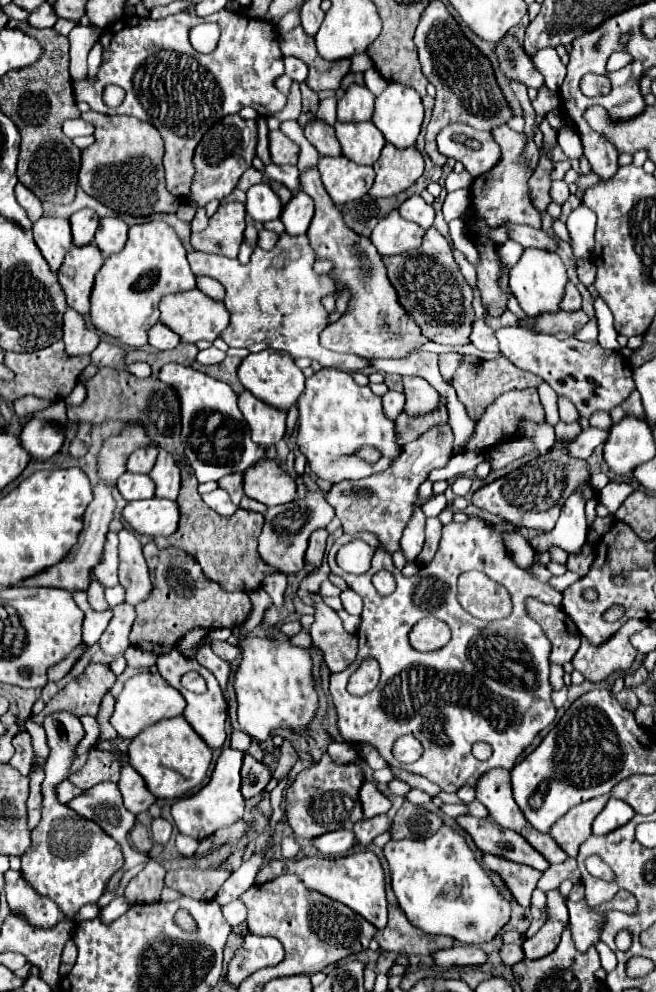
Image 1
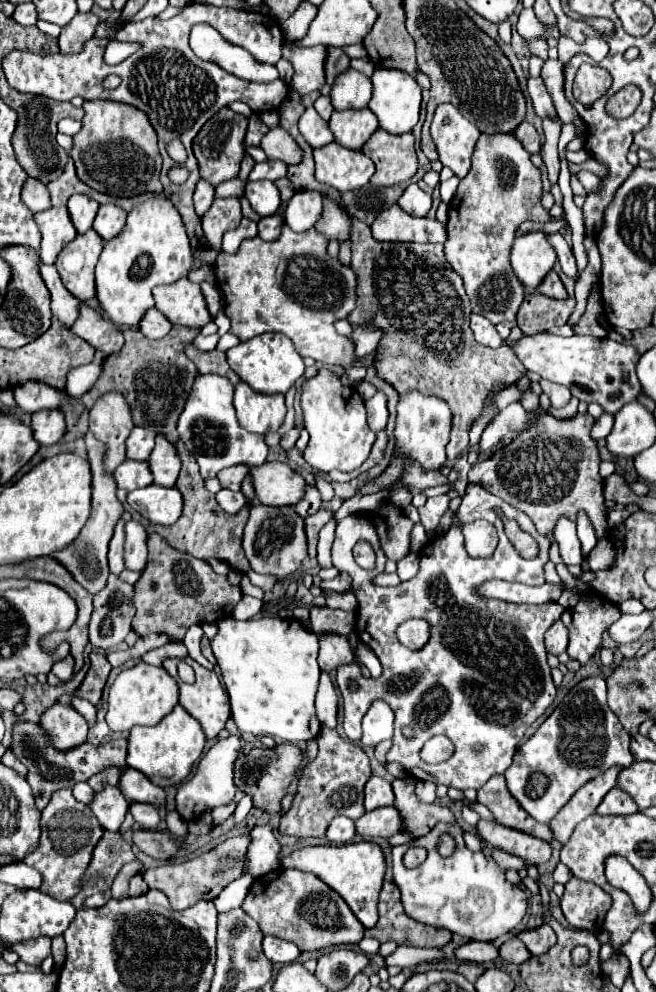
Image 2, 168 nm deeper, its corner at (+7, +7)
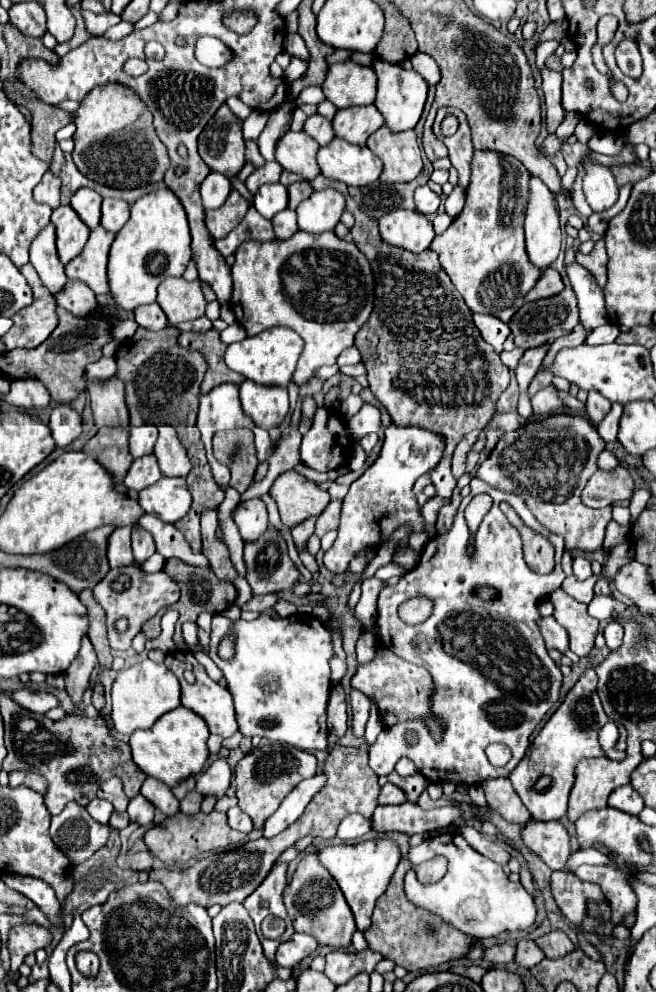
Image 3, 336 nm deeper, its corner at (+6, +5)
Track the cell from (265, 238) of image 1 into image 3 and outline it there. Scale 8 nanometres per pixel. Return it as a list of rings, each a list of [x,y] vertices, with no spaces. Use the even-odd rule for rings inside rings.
[[[286,208],[282,210],[280,214],[276,214],[272,218],[272,224],[274,224],[274,232],[276,232],[276,238],[278,240],[288,240],[290,236],[294,236],[298,232],[298,224],[296,224],[296,212]]]

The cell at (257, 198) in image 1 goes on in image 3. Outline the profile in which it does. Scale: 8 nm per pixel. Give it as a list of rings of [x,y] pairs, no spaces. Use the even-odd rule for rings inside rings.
[[[280,182],[260,186],[260,190],[254,196],[254,208],[268,220],[272,220],[286,206],[288,206],[288,192],[286,186],[282,186]]]

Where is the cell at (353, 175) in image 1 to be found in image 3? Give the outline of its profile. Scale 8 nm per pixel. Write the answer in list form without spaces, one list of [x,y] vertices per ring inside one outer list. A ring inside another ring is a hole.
[[[334,138],[328,146],[320,148],[318,166],[322,176],[348,186],[366,186],[382,174],[382,160],[370,148],[350,144],[342,138]]]

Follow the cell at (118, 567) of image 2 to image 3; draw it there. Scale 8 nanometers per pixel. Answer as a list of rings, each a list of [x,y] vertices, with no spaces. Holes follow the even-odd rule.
[[[130,526],[114,528],[114,532],[108,538],[108,562],[112,568],[134,564],[130,548],[130,530],[132,530]]]

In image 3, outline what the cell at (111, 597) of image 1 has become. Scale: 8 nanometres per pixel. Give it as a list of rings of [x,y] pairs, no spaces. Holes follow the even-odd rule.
[[[156,552],[152,558],[148,558],[148,560],[142,564],[142,570],[144,570],[144,572],[158,572],[158,570],[164,568],[164,564],[166,564],[166,558]]]

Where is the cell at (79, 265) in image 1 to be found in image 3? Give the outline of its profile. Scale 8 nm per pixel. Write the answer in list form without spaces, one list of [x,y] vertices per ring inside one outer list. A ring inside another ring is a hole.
[[[102,226],[94,228],[84,250],[66,264],[66,276],[86,282],[96,294],[108,294],[110,286],[106,276],[106,264],[114,238],[114,232],[106,232]]]

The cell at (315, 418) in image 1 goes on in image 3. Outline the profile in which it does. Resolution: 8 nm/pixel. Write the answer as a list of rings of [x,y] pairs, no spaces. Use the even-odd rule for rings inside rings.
[[[318,408],[314,414],[314,424],[300,444],[302,462],[318,472],[336,470],[346,464],[348,448],[350,440],[346,436],[346,424],[340,414]]]

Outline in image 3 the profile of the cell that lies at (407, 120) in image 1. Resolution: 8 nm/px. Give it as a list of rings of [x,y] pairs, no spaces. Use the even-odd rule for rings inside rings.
[[[376,60],[374,70],[378,74],[378,96],[376,96],[374,104],[382,112],[386,126],[392,132],[402,132],[402,130],[414,128],[420,120],[420,114],[422,114],[424,102],[426,102],[426,94],[428,94],[426,80],[414,70],[404,70],[400,64],[386,64],[384,60]]]

